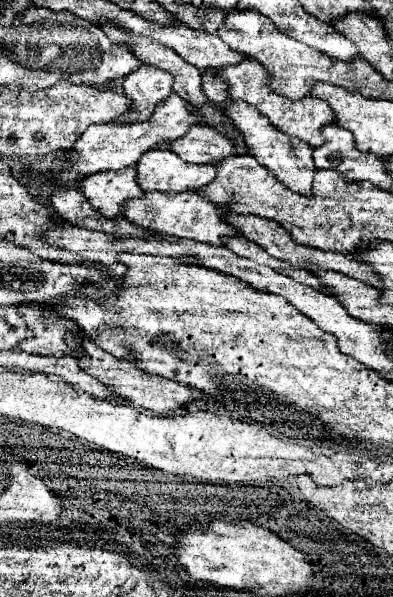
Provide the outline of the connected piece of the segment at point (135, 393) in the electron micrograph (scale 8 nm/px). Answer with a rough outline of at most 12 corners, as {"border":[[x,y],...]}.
{"border":[[82,338],[80,368],[156,414],[202,398]]}

